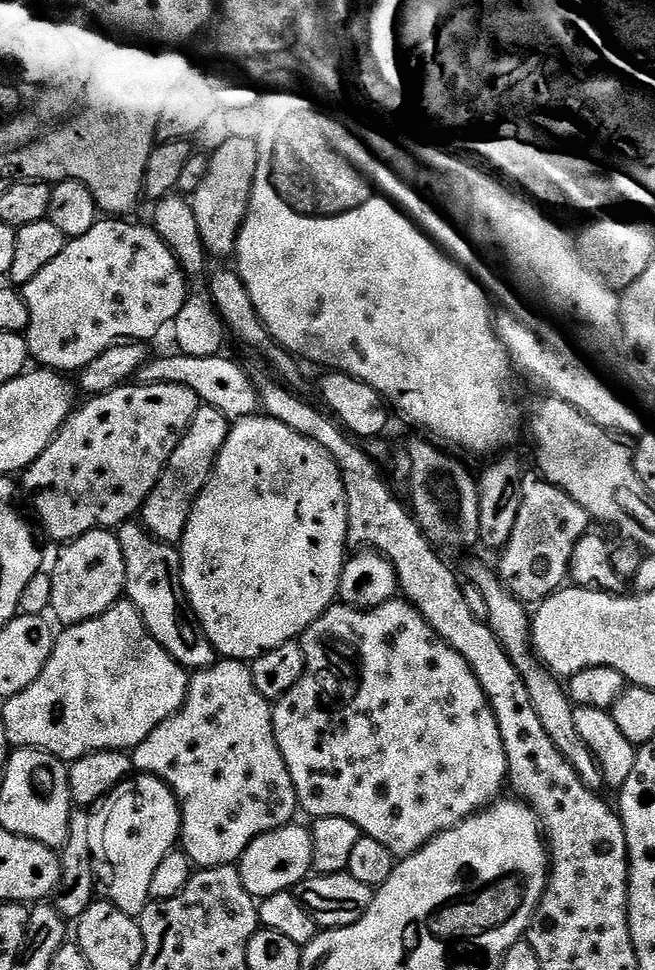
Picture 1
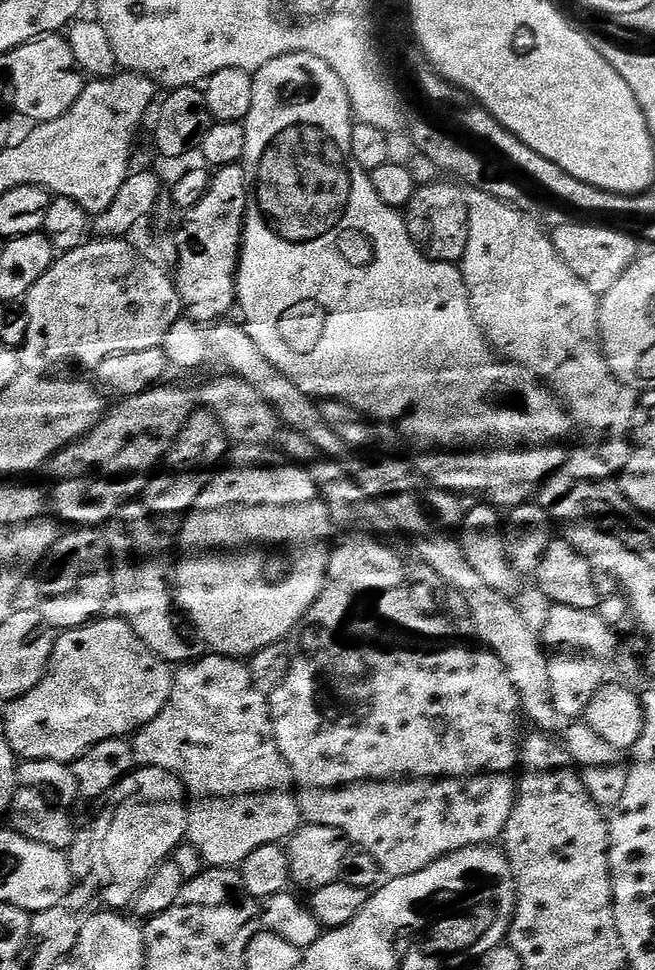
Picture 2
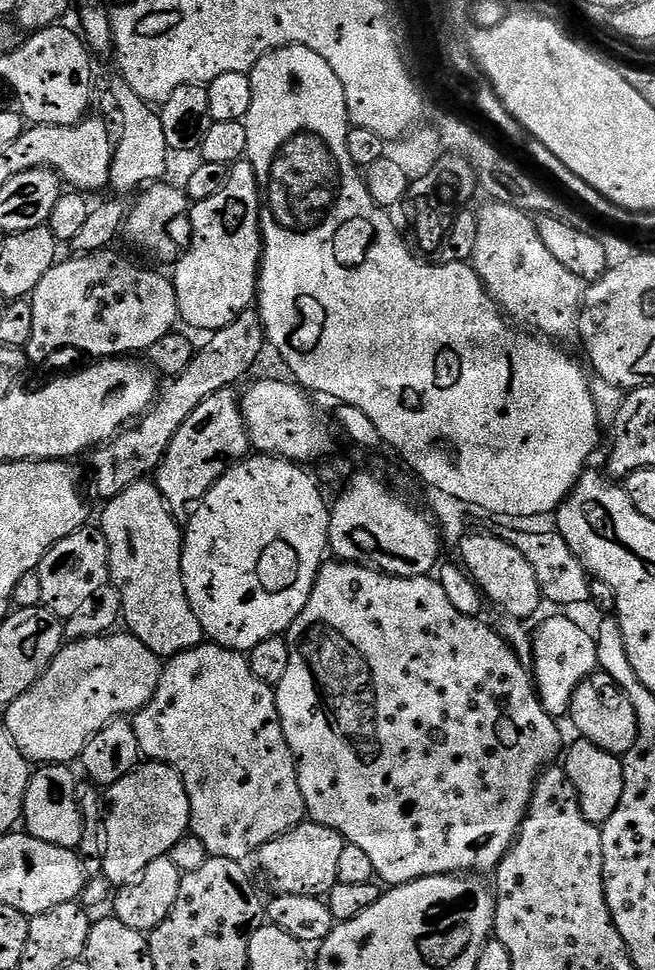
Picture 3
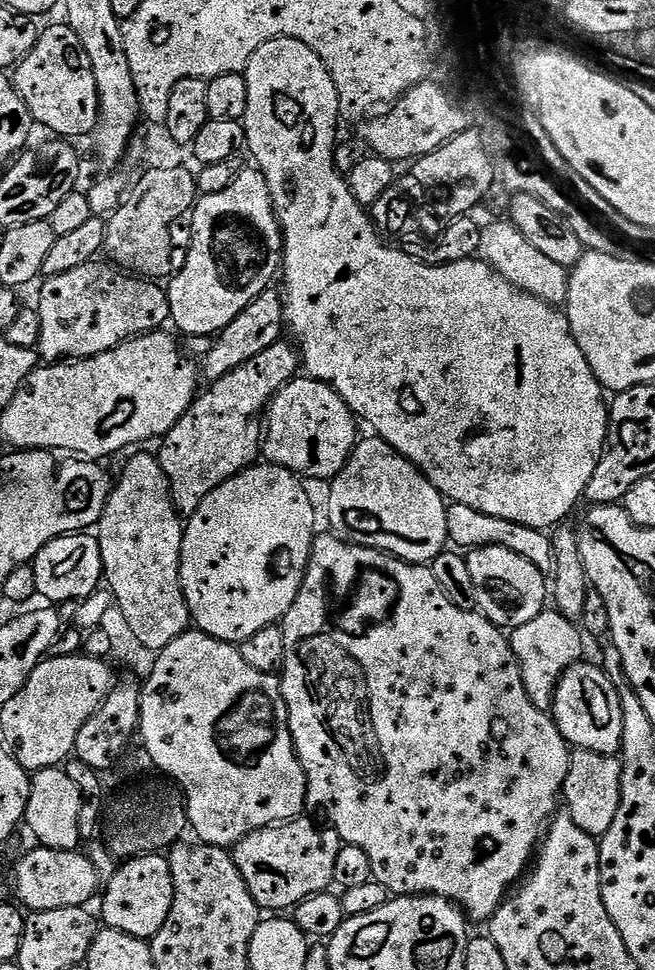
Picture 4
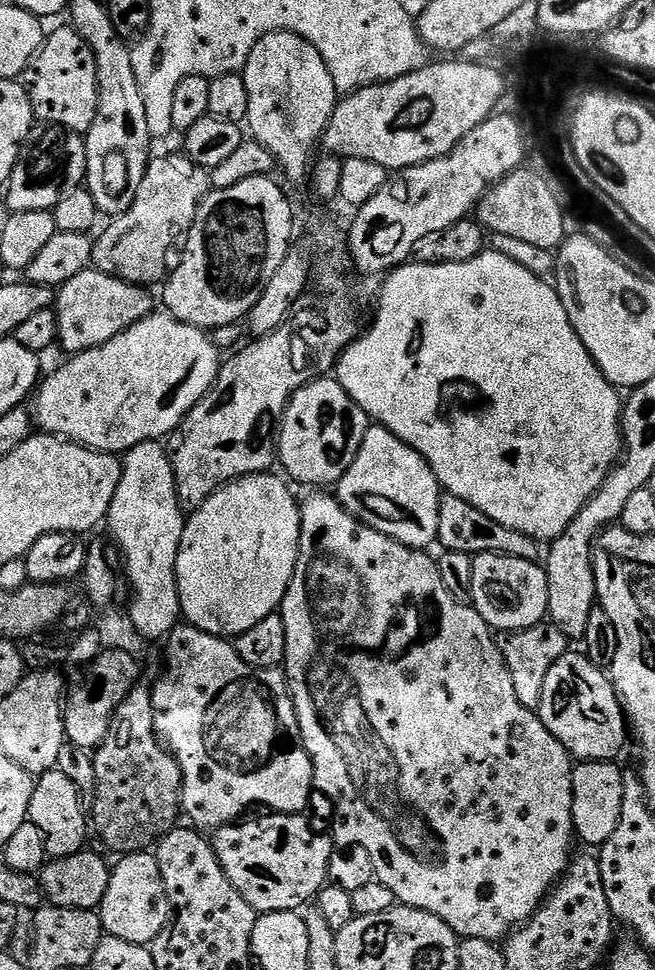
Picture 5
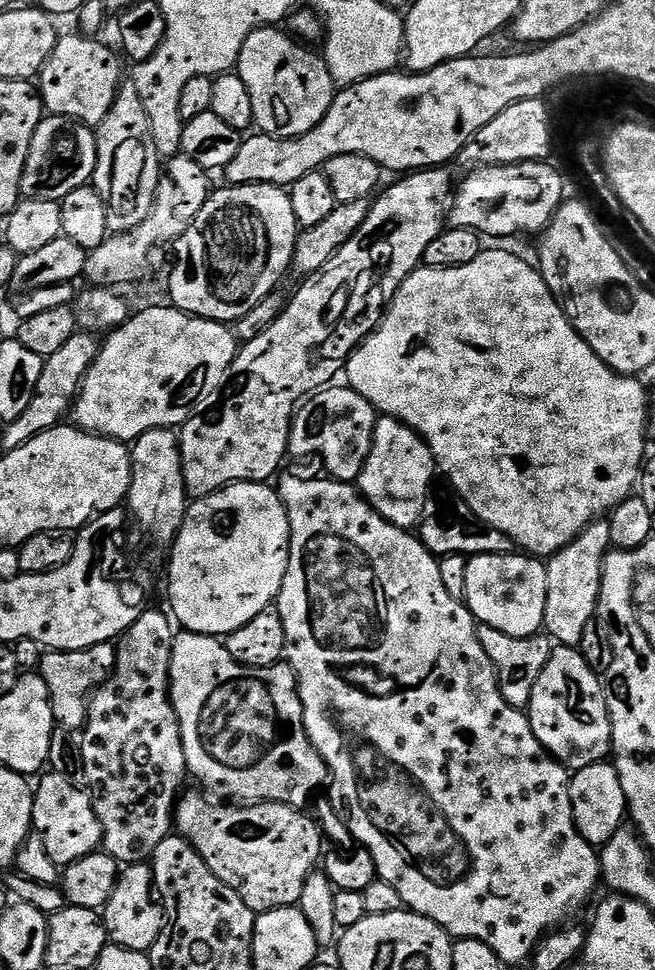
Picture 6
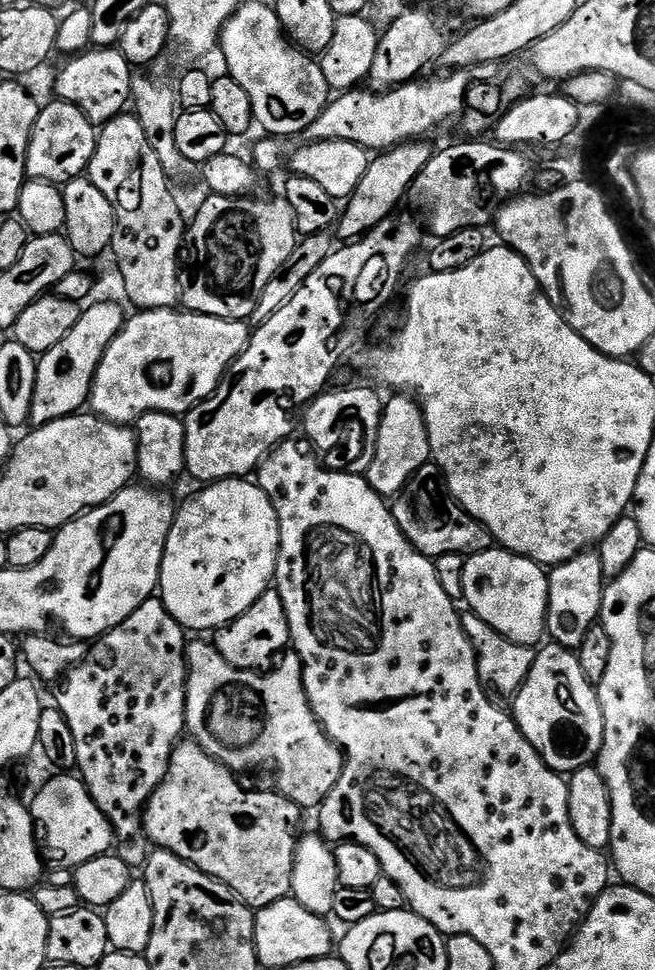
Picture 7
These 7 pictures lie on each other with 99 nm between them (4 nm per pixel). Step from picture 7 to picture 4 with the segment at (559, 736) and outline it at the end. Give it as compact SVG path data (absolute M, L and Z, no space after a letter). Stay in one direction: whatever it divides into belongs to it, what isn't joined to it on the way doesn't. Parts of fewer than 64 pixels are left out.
M589 662L570 666L560 680L551 715L558 730L573 749L616 756L622 749L622 706L618 690L610 682L603 667Z

